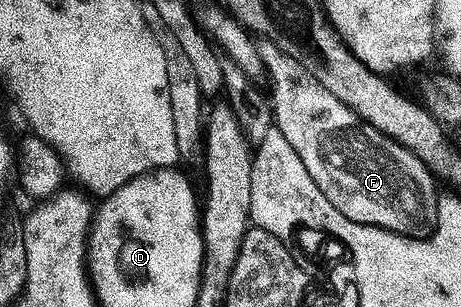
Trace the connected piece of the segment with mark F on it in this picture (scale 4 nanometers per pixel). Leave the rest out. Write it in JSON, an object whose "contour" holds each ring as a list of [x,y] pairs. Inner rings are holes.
{"contour":[[[260,46],[266,78],[272,81],[270,101],[274,126],[286,136],[290,148],[298,152],[302,164],[306,164],[306,172],[310,172],[310,180],[318,184],[322,196],[346,220],[359,226],[389,230],[406,238],[431,234],[442,202],[436,199],[438,182],[426,164],[373,126],[367,126],[338,96],[322,88],[299,58],[288,52],[283,54],[281,47],[276,46]]]}

